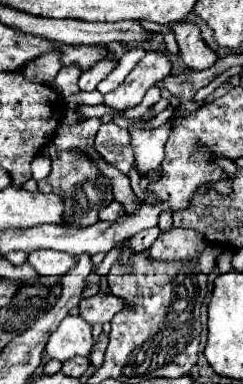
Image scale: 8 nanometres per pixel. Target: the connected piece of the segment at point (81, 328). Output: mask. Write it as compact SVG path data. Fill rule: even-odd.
M65 316L47 342L47 354L59 362L73 356L89 356L91 348L91 326L81 316Z

